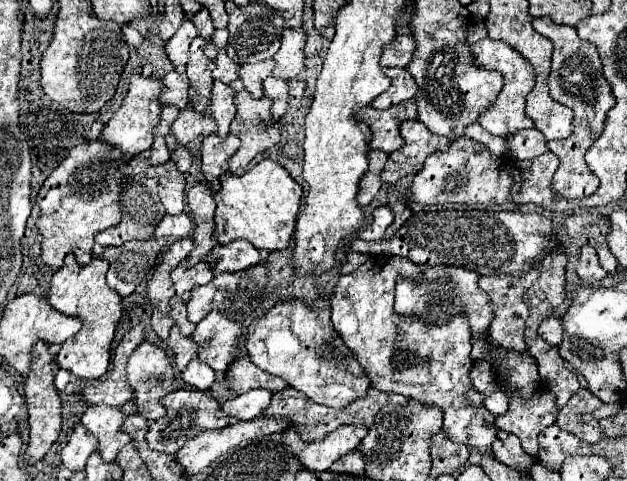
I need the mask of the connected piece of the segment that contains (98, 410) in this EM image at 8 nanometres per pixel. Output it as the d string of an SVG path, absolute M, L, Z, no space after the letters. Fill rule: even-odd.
M133 400L125 402L123 406L109 408L109 406L89 406L81 416L81 424L95 434L99 440L99 452L103 460L111 462L117 458L119 450L131 442L131 436L123 430L123 422L127 416L135 414L137 406Z

